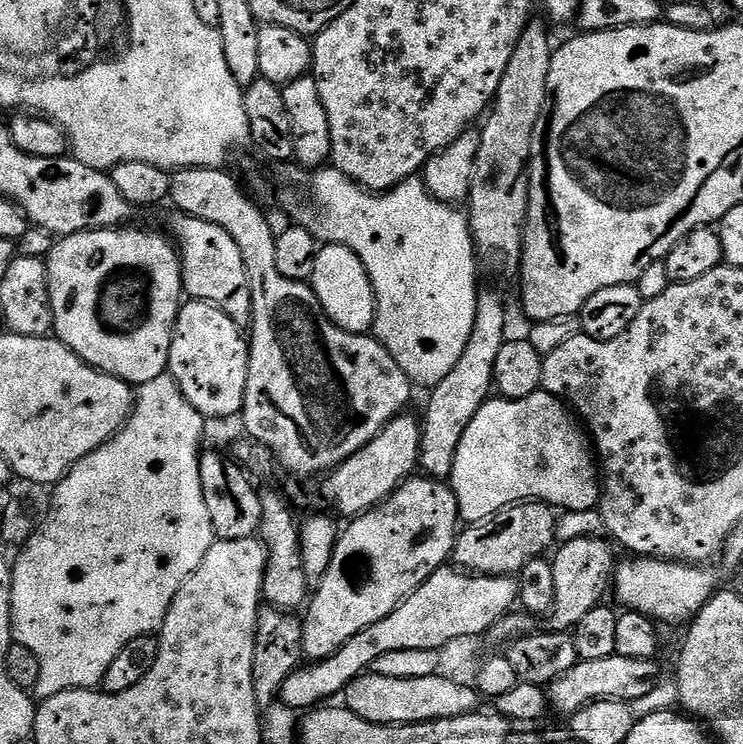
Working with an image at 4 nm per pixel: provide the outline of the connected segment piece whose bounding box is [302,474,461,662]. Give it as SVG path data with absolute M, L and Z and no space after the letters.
M423 474L405 480L400 489L377 508L355 517L349 523L352 525L339 533L336 546L332 549L330 566L315 585L303 613L302 646L305 657L315 662L333 656L343 644L354 638L354 634L366 630L366 626L374 626L374 622L382 622L386 614L410 598L418 586L422 586L437 570L449 563L456 547L456 524L460 523L460 511L451 487L445 481L434 480Z

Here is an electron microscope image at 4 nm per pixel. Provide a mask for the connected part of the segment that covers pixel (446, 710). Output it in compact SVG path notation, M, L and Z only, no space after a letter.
M367 672L347 685L342 693L345 707L376 725L397 727L402 724L428 723L442 718L465 716L479 709L481 697L475 687L454 684L446 678L423 675L422 678L390 678Z

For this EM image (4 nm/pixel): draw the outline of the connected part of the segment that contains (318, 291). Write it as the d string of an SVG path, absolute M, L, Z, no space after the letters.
M324 244L316 254L310 287L324 313L342 330L361 334L373 331L376 322L374 290L366 266L362 266L354 250L341 244Z

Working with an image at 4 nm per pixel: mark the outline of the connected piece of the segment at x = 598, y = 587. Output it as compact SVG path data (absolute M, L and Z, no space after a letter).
M576 536L573 540L566 541L560 549L559 547L555 549L556 556L551 557L554 570L554 606L550 613L551 631L575 630L582 621L589 619L599 609L596 607L599 606L604 591L607 588L609 591L614 580L613 545L607 539L604 540L599 540L596 536Z

